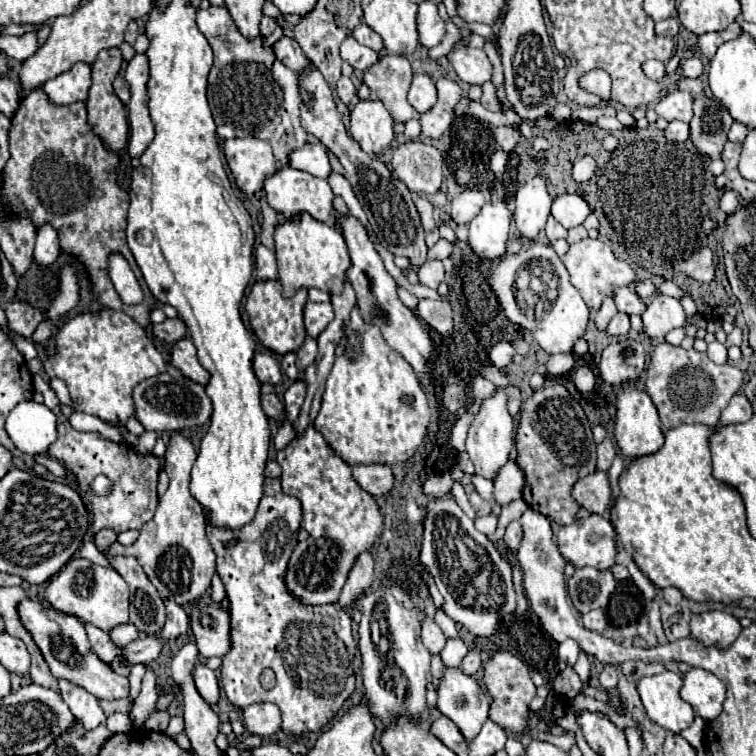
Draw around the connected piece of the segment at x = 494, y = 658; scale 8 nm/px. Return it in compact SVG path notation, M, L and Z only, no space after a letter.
M502 650L490 654L490 658L482 664L482 668L484 668L484 674L482 674L484 686L488 694L492 696L488 718L506 732L514 732L514 734L524 732L528 726L528 714L530 714L528 706L532 698L536 696L536 686L530 678L530 670L518 656L514 656L512 652L502 652Z

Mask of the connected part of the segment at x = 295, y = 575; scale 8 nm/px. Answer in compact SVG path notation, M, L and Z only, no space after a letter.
M310 426L300 438L292 440L284 450L278 452L278 464L282 466L282 490L290 496L296 496L302 502L302 528L308 530L308 540L298 542L292 558L288 562L286 572L286 584L288 590L302 600L304 604L330 604L338 602L340 590L348 580L348 574L356 562L356 558L378 544L378 538L382 534L382 514L378 510L378 504L372 494L360 488L360 484L352 476L352 468L340 460L328 446L328 442L322 438L320 432Z

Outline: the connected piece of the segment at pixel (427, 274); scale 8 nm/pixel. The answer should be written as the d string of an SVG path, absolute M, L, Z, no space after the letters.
M426 260L422 264L422 268L418 270L418 278L424 286L430 286L430 288L438 288L438 284L444 280L444 266L440 260Z

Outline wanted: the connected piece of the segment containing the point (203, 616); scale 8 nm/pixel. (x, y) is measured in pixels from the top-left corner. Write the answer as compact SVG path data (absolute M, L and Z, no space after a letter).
M198 606L190 612L198 652L204 658L224 658L230 652L230 614L220 606Z

